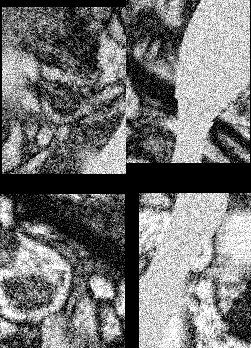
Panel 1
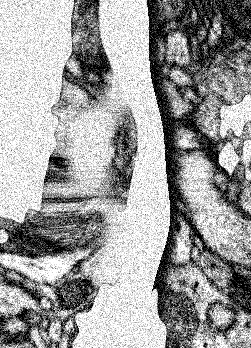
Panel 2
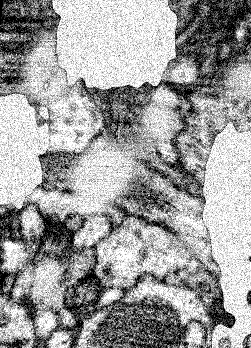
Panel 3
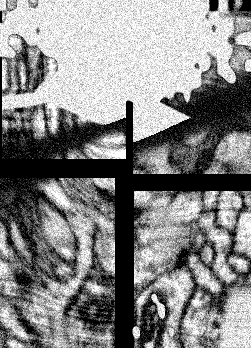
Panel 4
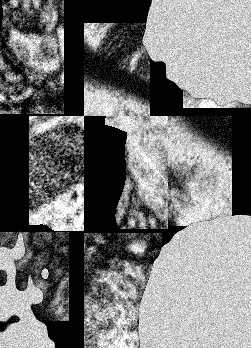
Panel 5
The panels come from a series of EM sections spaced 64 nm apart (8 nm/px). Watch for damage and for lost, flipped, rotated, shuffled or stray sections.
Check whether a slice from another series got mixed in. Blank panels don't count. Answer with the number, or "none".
4

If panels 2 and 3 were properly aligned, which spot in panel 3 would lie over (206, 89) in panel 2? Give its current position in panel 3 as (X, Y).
(202, 113)

